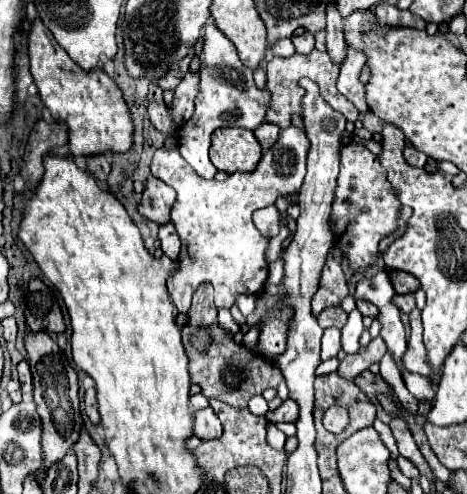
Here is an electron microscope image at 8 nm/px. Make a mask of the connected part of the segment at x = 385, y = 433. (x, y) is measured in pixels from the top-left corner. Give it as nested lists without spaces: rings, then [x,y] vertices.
[[[375,421],[375,431],[379,433],[379,437],[381,437],[381,441],[385,443],[385,447],[389,449],[389,453],[391,453],[391,459],[397,459],[399,457],[399,451],[397,451],[397,443],[395,443],[395,437],[393,437],[393,433],[391,433],[391,429],[389,429],[389,425],[385,425],[383,421]]]

